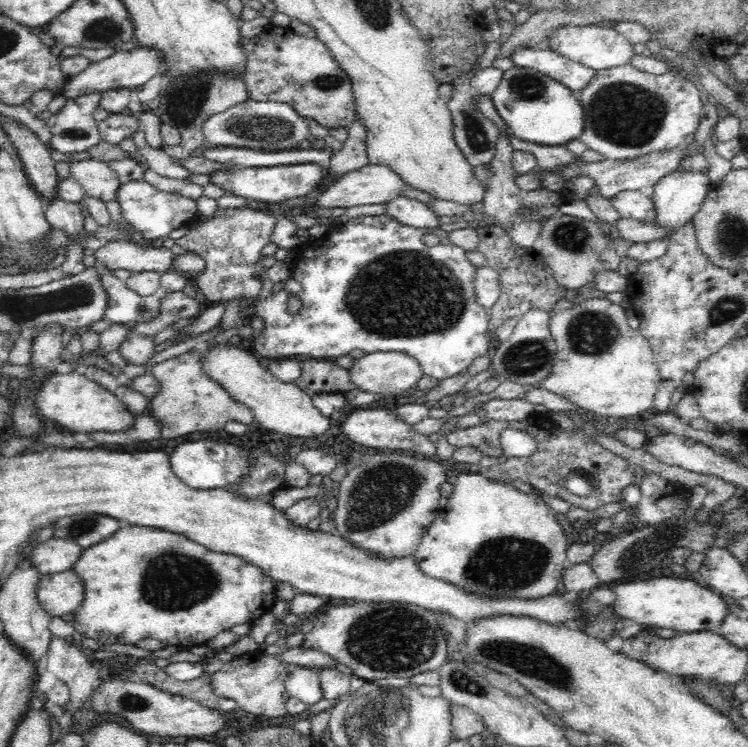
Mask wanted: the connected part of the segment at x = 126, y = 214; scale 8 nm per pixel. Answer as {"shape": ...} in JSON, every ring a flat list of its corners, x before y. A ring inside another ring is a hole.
{"shape":[[144,180,121,183,116,200,120,204,122,218,142,234,146,240,156,240,168,236,173,230,189,226,192,223,192,218,199,216,198,206,194,199,160,192]]}

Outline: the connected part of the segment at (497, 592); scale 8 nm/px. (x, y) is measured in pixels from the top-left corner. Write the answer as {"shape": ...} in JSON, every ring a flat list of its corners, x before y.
{"shape":[[471,469,457,475,448,504,444,506,442,514,426,528,412,555,423,574,466,588,470,593,488,597,537,599,561,588,563,573,568,566,566,550,570,542,558,523,556,513,542,498,519,492,506,483,493,482]]}

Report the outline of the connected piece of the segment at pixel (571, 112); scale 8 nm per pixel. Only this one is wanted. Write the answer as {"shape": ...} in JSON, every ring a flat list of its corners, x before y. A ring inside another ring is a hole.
{"shape":[[514,65,504,71,502,81,491,98,510,134,520,140,544,145,564,145,582,134,585,124,584,107,577,94,533,68]]}

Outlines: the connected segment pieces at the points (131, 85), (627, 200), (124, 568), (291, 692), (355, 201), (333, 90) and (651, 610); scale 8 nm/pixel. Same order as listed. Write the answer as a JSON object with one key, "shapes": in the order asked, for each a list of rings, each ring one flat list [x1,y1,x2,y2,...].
{"shapes":[[[136,47,130,51,116,51,111,56,98,62,91,62,88,68,85,68,82,72,69,76,69,80,58,96,74,100,78,96,86,96,86,94,94,94,94,92,102,94,110,90,133,90,146,84,158,72,161,64,162,55,156,52,156,49]],[[639,190,618,192,609,201,620,213,621,218,630,218,646,223,654,223,656,220,657,212,654,208,654,201]],[[123,525,110,538,98,542,98,544,94,544,94,546,87,549,83,549,76,563,72,568,72,572,83,581,84,596,82,596,82,602,80,602,78,608,73,612,74,619,72,620,72,624,75,630,80,632,82,636,92,638,92,640,96,640,99,644,134,644,134,642,142,640,142,634,144,634,144,638,156,638,156,640,160,640,164,644,179,648,206,645,208,640,214,638,219,632,231,629,235,624,254,623,257,618,270,612,277,598,275,581,254,566,254,564,250,564,236,555,212,552,209,548,188,539,187,536,179,535,175,532,158,530,158,528]],[[295,668,289,672,285,680,285,689,288,696,295,696,308,706,320,702,323,690,319,679,319,669]],[[366,164,358,170,347,172,340,180,328,186,315,198,318,208,352,208,352,206,366,206,366,204,382,204,402,195,401,190,407,184,387,166,380,164]],[[270,25,258,36,250,38,243,45,246,55,246,66,243,72,250,100,255,102,278,102,288,104,300,116,316,120,318,124,329,128,346,128,356,120,355,97,350,77,328,50,328,47,315,36,296,34,292,27]],[[663,575,660,578,634,580,628,584,617,583,612,591,616,593,616,598,610,605,619,618,670,628,680,633,717,631,730,612,722,594,691,578]]]}

